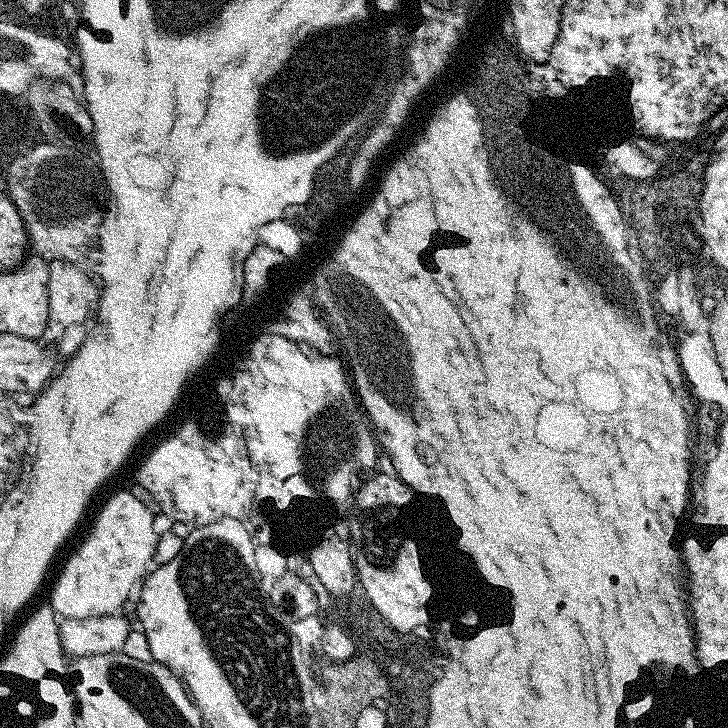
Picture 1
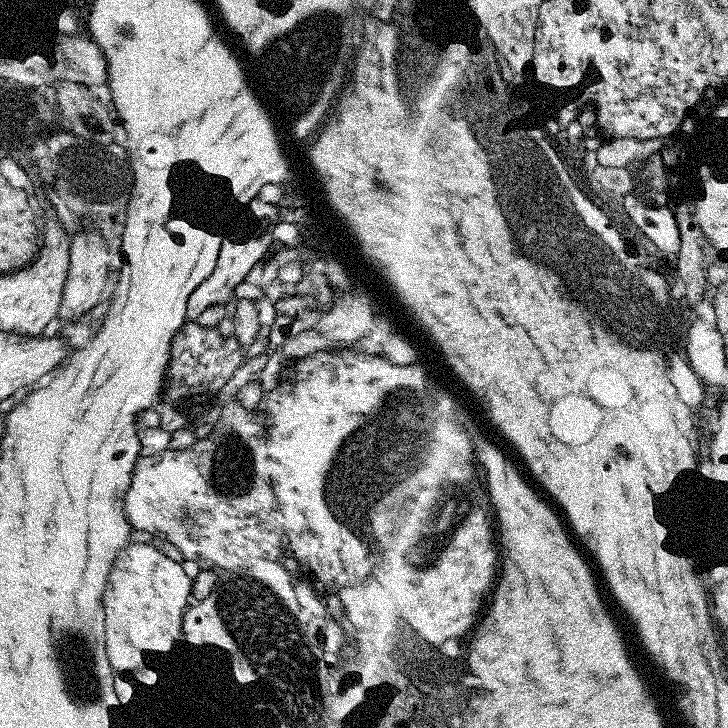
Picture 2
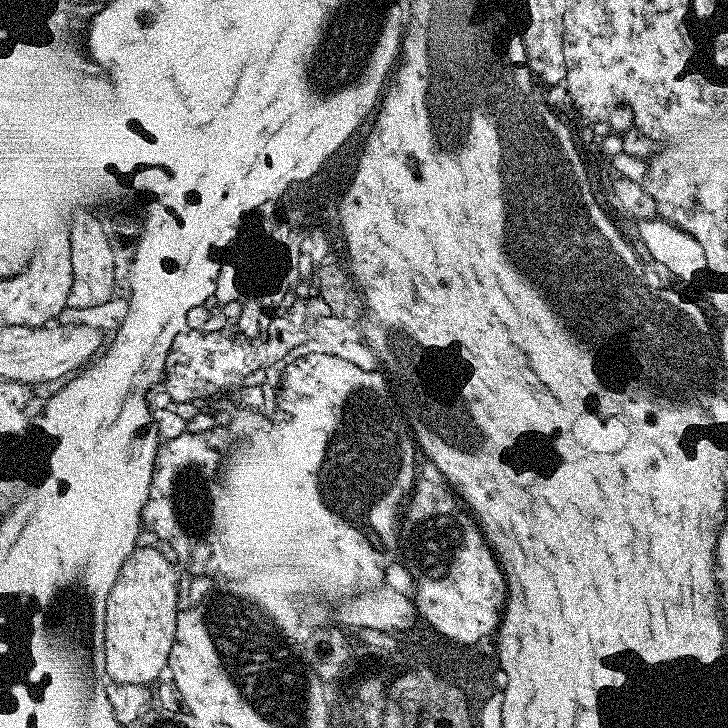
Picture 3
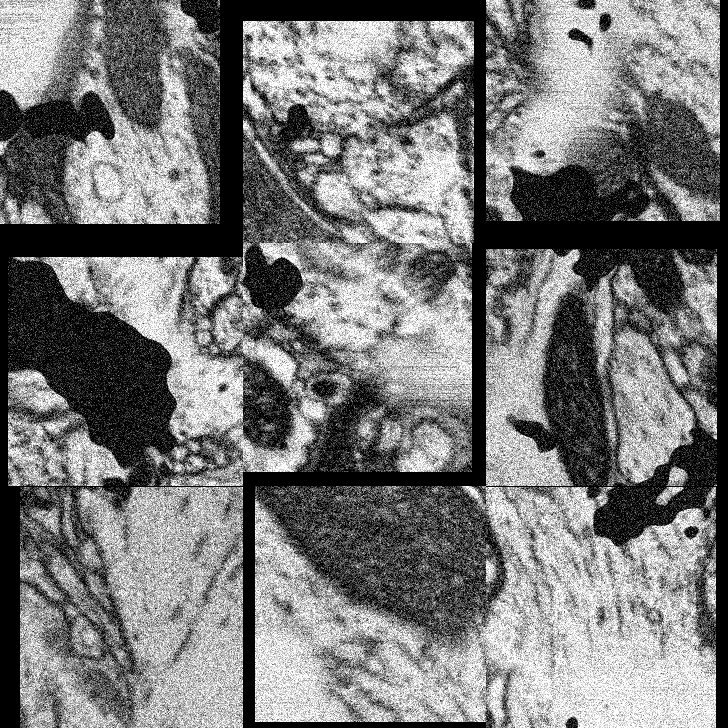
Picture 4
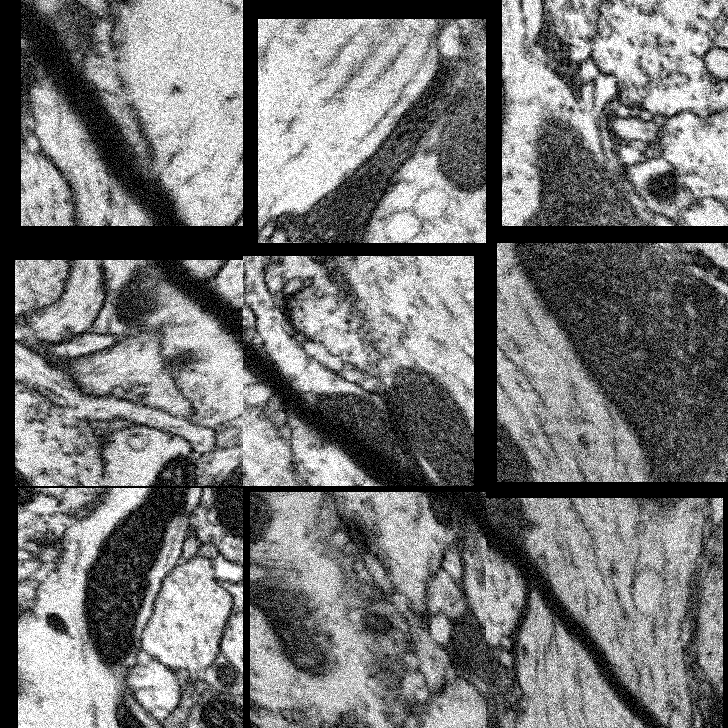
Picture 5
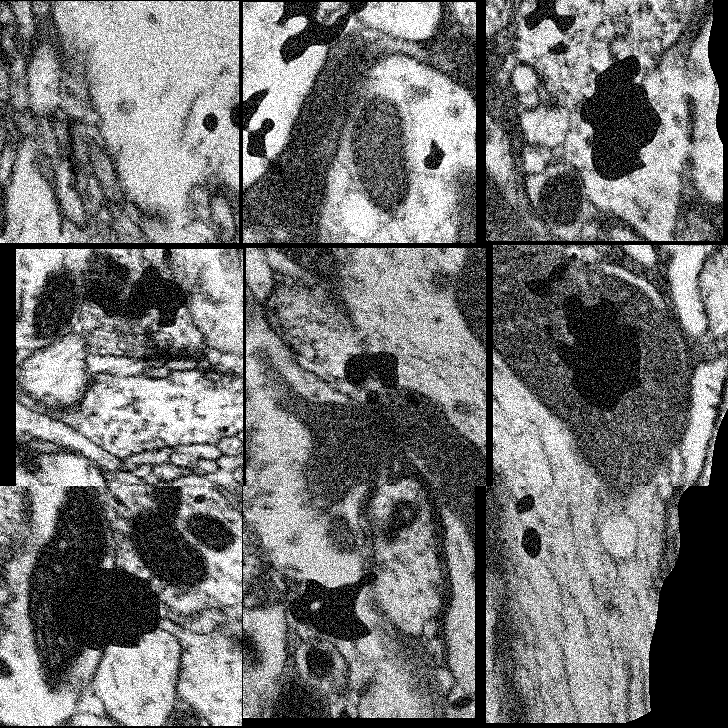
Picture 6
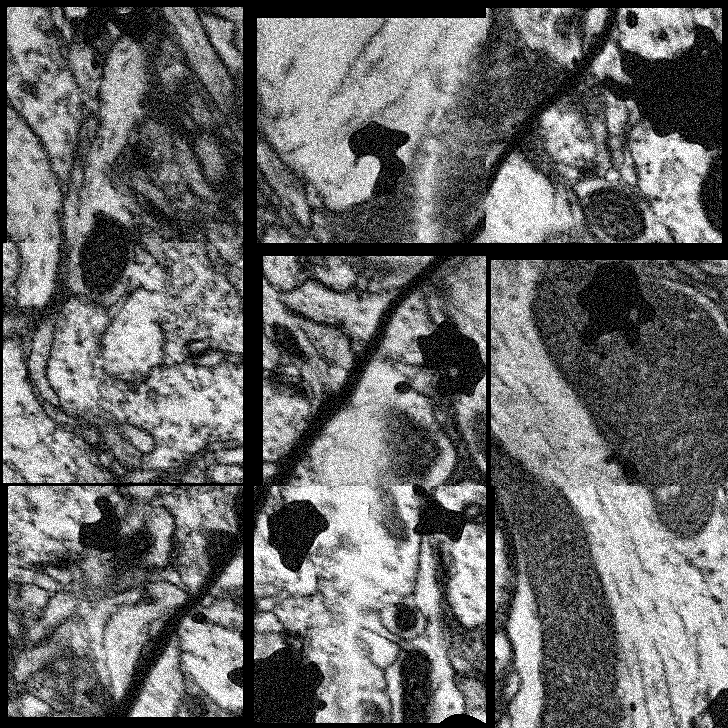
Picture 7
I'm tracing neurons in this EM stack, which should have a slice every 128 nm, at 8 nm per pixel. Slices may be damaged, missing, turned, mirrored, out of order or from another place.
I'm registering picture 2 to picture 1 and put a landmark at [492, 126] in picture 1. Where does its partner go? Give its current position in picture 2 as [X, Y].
[493, 159]

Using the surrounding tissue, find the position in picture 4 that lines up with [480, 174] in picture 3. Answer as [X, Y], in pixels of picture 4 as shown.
[170, 129]

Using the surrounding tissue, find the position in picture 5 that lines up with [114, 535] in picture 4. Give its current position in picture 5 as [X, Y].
[119, 34]

